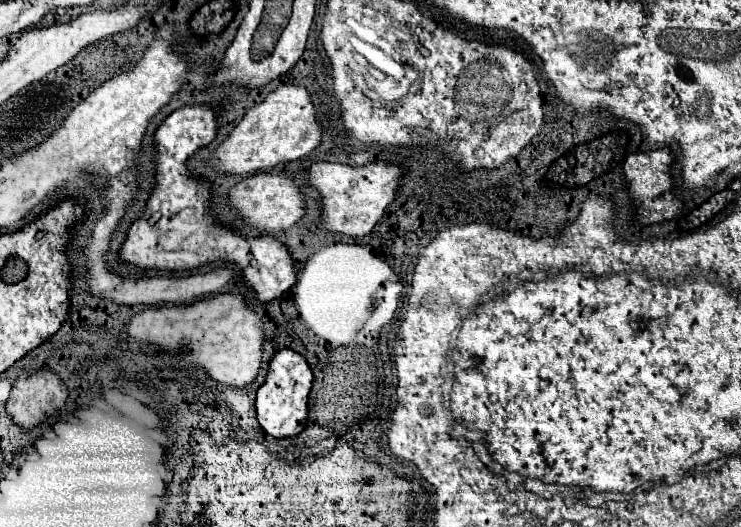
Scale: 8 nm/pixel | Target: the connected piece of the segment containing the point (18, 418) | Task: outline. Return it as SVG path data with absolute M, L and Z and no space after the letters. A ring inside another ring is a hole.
M39 370L13 382L7 414L25 430L45 422L67 400L67 386L51 370Z

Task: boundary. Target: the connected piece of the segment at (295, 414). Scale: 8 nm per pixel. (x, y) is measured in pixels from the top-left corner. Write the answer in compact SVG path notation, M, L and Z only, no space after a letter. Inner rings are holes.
M289 348L275 352L265 384L257 392L257 420L273 438L295 438L307 426L307 398L311 392L313 374L305 358Z

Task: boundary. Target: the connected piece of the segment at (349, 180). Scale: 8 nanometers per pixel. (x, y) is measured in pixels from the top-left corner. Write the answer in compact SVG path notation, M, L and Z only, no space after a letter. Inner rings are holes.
M315 162L309 170L309 182L323 198L325 228L347 236L365 236L381 220L385 208L395 200L405 170L393 162L371 162L365 166L345 166L331 162Z

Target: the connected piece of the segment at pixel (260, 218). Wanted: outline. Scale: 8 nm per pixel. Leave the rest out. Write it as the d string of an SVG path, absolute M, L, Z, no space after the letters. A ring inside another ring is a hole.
M259 172L241 180L231 190L229 202L251 228L259 228L261 232L279 232L291 228L295 222L299 222L299 218L305 216L307 206L299 186L285 172Z

